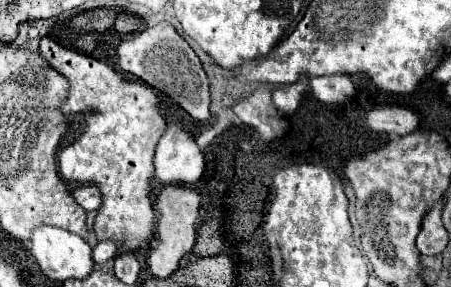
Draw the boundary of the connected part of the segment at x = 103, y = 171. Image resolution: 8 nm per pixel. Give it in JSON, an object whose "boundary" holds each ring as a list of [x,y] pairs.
{"boundary":[[[54,37],[40,39],[40,55],[70,81],[70,95],[62,103],[66,115],[82,115],[84,133],[80,139],[58,151],[58,171],[68,181],[92,181],[102,191],[102,207],[94,221],[98,241],[116,239],[122,253],[136,249],[154,233],[154,207],[150,199],[154,177],[154,147],[166,131],[158,113],[156,91],[140,81],[126,81],[110,65],[92,59],[76,49],[60,45]]]}

